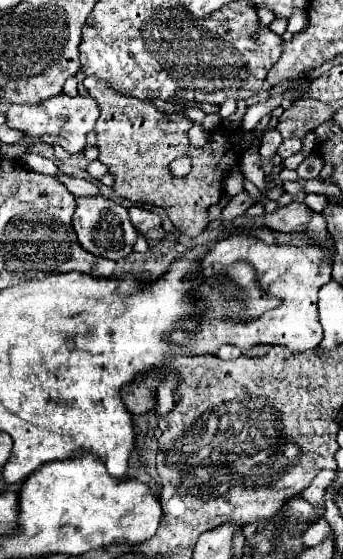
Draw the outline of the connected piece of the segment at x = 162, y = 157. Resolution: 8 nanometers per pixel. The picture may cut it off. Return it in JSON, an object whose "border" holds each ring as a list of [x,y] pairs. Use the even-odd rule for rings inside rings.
{"border":[[[92,76],[84,78],[86,90],[98,100],[100,118],[96,122],[96,136],[98,136],[98,160],[108,166],[110,174],[114,174],[114,192],[126,200],[148,204],[154,208],[164,210],[164,214],[172,220],[178,232],[186,236],[198,236],[208,226],[208,208],[222,198],[220,180],[228,168],[238,160],[242,154],[242,138],[238,130],[228,128],[226,150],[218,152],[220,134],[214,134],[204,148],[192,148],[188,140],[188,131],[193,122],[182,112],[164,114],[156,110],[146,100],[134,100],[114,92],[110,84],[102,84]],[[188,156],[192,160],[192,170],[184,178],[176,178],[170,172],[170,162],[176,158]]]}

